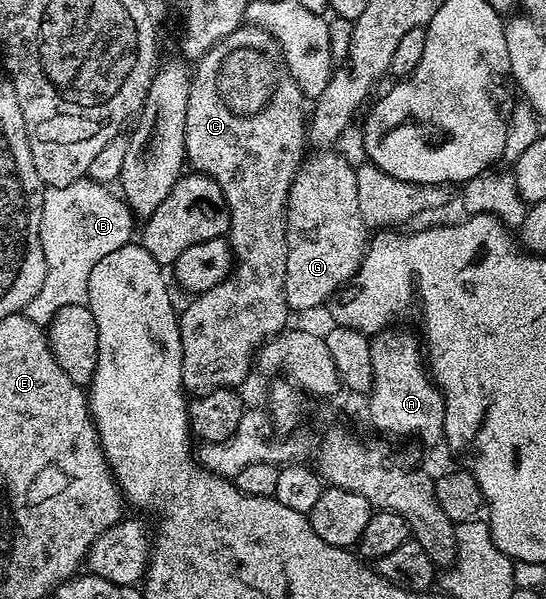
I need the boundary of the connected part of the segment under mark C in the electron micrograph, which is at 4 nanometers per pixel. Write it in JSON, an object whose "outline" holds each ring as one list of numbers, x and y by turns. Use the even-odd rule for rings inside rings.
{"outline":[[244,24,239,27,239,29,233,31,229,36,225,36,222,38,217,45,212,48,210,52,203,55,202,58,198,59,197,65,199,67,194,67,192,76,191,76,191,91,189,92,189,108,187,109,187,115,185,116,185,148,187,149,187,162,190,163,196,171,202,172,204,174,208,174,214,182,218,182,219,187,221,188,223,195,225,196,225,200,227,201,227,205,225,207,226,213,231,216,231,229,229,231,229,241,231,243,231,253,233,255,234,266,231,272,231,277,226,278,221,284,217,284,213,288,209,288,208,290,196,293,194,296,195,299,192,300,191,303,188,304,187,307,182,307,181,313,179,314,179,331,181,332,181,352,183,355,181,356,181,376,183,377,183,389,186,391,188,395,198,396,201,394,208,394,209,392,213,392,214,390,229,390,232,388,242,387,242,382,246,380,247,377,250,376,251,370,253,372,253,363,256,361,256,353,261,346,269,338,278,334,280,331,284,329,288,325,287,322,287,314,289,315,289,307,287,305,287,297,285,296,285,292,283,289,285,288,285,276,287,275,287,194,291,191,291,181,295,178,295,171,299,169,301,163,304,161,305,153,303,154,303,142,305,146,305,139,308,137,309,130,305,125,305,114,303,118,303,106,305,99,303,93,301,92,301,88,299,87,299,83,293,80,293,76,290,72,287,71,287,66,284,64,282,57,279,52,278,44,271,38,271,34,269,32,265,32,260,26,253,26,250,24]]}

